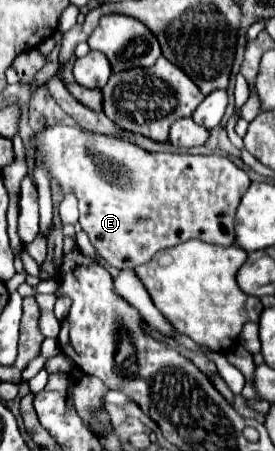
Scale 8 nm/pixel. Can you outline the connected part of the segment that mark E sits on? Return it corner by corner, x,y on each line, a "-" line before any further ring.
63,124
47,126
35,132
31,146
33,150
41,150
43,166
49,172
49,178
59,182
63,194
73,192
77,196
81,228
87,232
99,256
119,270
145,264
155,252
187,242
191,238
199,238
201,242
219,246
235,244
235,210
239,200
247,192
251,180
229,158
147,152
125,140
95,136
81,128
71,128

